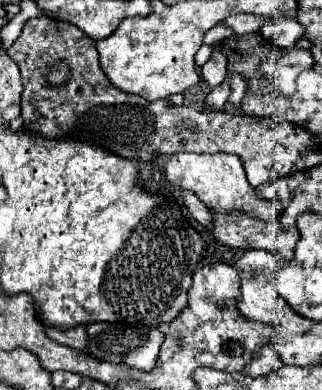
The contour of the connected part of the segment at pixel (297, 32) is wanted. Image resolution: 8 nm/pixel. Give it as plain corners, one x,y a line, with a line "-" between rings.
278,18
276,22
268,20
260,28
260,34
278,48
292,48
296,40
302,38
302,32
304,30
300,28
300,24
296,24
294,18

